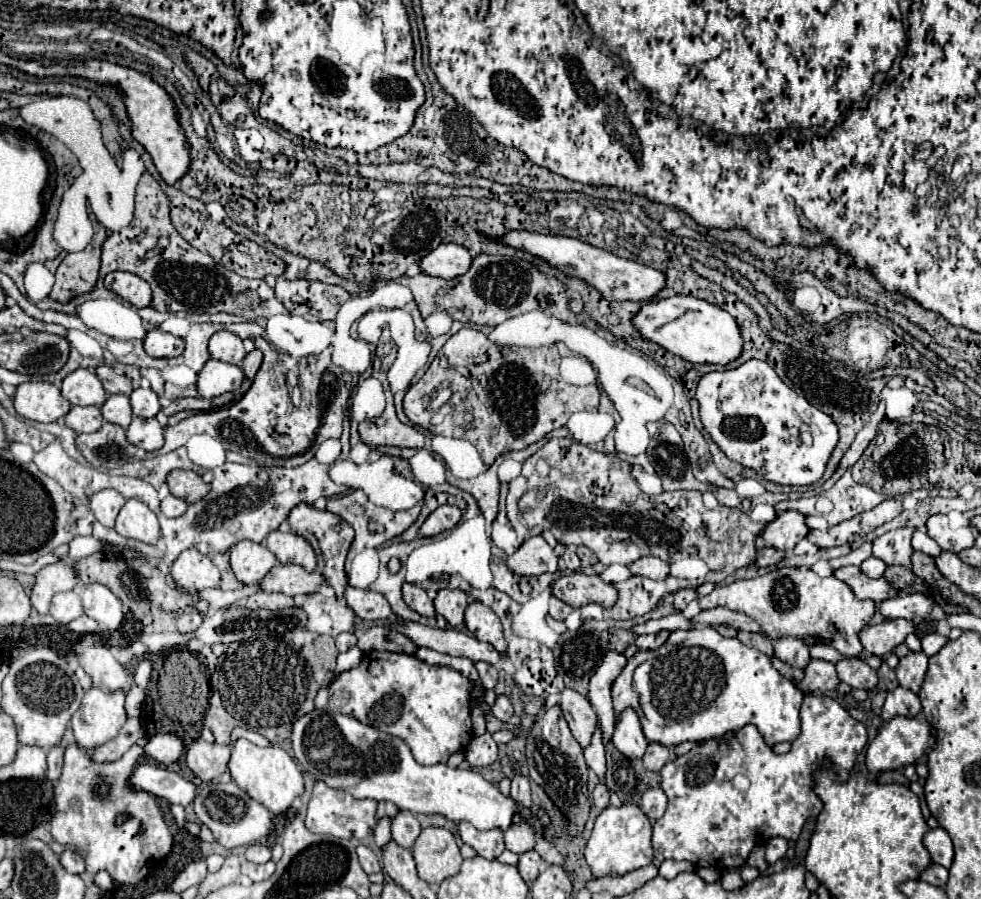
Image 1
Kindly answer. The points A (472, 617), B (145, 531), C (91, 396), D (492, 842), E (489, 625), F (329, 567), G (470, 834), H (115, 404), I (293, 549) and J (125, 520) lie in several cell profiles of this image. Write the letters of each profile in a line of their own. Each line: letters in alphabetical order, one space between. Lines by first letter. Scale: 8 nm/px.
A E
B J
C
D G
F
H
I

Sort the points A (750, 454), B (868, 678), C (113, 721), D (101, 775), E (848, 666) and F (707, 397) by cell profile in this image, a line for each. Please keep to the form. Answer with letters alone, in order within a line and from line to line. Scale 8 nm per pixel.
A F
B E
C
D

